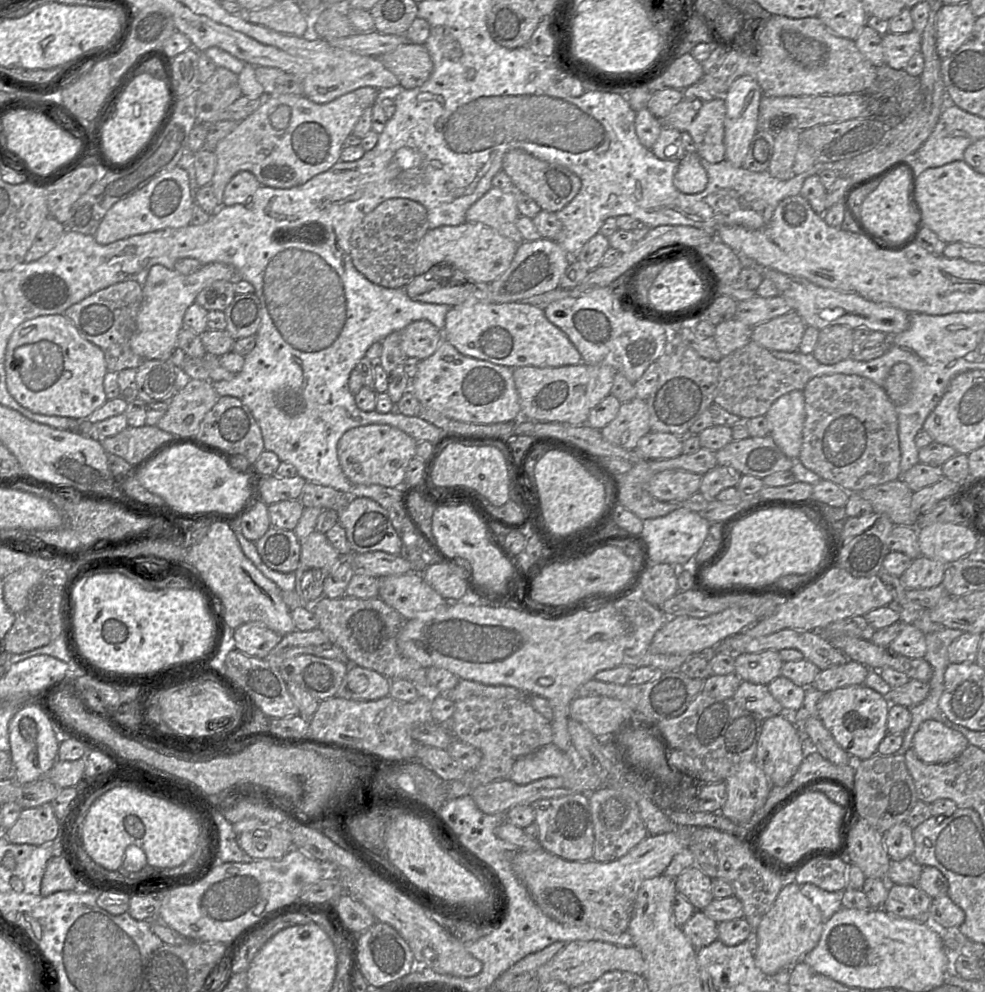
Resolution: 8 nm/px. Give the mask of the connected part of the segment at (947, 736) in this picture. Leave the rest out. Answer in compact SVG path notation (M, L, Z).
M936 720L924 721L913 738L913 748L926 763L948 763L956 759L969 742L959 731Z

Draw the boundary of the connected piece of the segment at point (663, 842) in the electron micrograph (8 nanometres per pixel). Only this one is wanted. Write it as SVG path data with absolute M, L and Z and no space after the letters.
M676 829L666 834L648 835L626 855L612 862L568 861L540 849L517 851L512 858L512 869L536 905L554 921L621 934L628 929L642 882L664 874L672 858L688 846L689 833Z

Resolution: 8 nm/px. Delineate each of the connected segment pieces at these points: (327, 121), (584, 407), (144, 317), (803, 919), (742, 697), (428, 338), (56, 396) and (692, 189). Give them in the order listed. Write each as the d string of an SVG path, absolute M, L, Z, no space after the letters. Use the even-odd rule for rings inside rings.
M362 87L344 94L335 100L320 104L311 101L305 95L282 94L264 97L260 106L249 116L238 122L234 130L220 140L214 150L216 168L210 185L218 202L223 205L223 193L227 183L239 171L251 172L263 186L273 188L291 188L304 184L312 177L330 169L340 160L345 139L352 134L355 125L367 107L373 107L380 102L380 91L372 87ZM279 105L291 108L289 125L284 129L275 129L271 123L270 114Z
M581 362L562 367L525 366L513 369L522 417L541 422L585 424L590 411L611 394L616 370Z
M220 262L201 265L190 274L169 270L161 264L153 265L142 286L143 300L137 315L136 328L129 342L133 353L147 360L170 361L177 347L178 334L183 328L185 311L205 287L217 280L235 283L242 279L239 279L233 266Z
M788 879L772 908L755 929L758 941L754 954L756 965L767 975L791 969L818 945L823 927L821 911L801 892L798 884Z
M742 681L732 697L742 708L768 719L784 714L782 705L771 695L767 685Z
M417 320L401 331L400 348L407 358L420 361L435 353L443 340L443 332L427 320Z
M64 314L38 316L21 323L8 341L5 371L7 389L11 396L34 413L85 420L107 401L103 380L108 370L103 351L83 338Z
M687 153L679 162L673 177L674 186L684 194L697 194L705 190L708 174L697 153Z

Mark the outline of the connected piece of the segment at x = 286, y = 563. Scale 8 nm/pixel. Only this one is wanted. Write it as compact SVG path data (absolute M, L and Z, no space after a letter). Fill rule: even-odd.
M277 527L270 529L255 542L262 561L272 570L293 573L300 560L300 540L294 531Z

